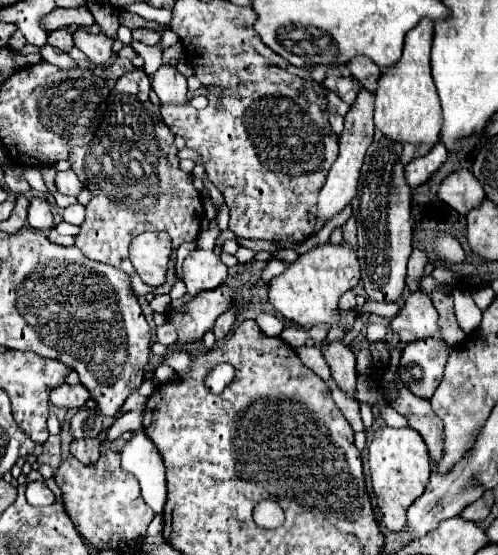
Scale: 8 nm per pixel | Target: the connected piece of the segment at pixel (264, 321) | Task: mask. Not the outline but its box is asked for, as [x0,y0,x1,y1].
[257,314,285,336]

